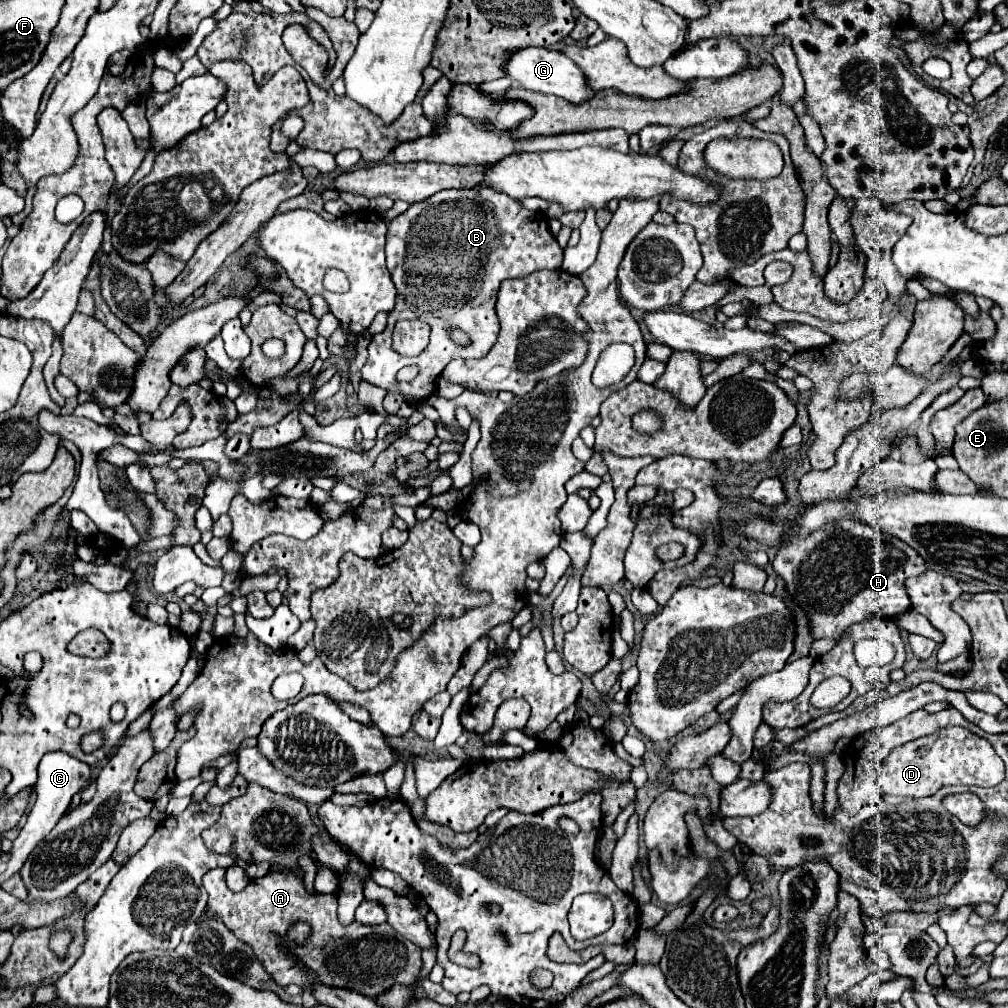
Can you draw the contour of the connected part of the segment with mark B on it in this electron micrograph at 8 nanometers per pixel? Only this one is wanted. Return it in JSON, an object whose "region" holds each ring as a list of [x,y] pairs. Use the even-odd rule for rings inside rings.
{"region":[[[483,185],[483,187],[473,187],[473,189],[447,189],[447,191],[439,191],[439,193],[431,195],[431,199],[425,199],[423,203],[411,205],[405,213],[401,213],[399,217],[395,217],[395,219],[389,223],[385,253],[387,253],[387,269],[389,269],[389,273],[391,273],[391,277],[393,277],[395,287],[397,287],[395,309],[389,313],[387,327],[385,327],[381,333],[373,335],[373,339],[371,339],[371,343],[369,343],[369,357],[367,357],[367,363],[365,363],[363,369],[361,369],[361,377],[363,377],[365,381],[369,381],[369,383],[373,383],[373,385],[377,385],[377,387],[381,387],[381,389],[385,389],[387,393],[399,393],[399,395],[403,395],[409,405],[419,405],[421,401],[429,399],[429,397],[435,393],[435,381],[439,379],[443,367],[445,367],[451,359],[457,359],[457,357],[461,357],[461,359],[471,359],[471,357],[473,357],[473,359],[481,359],[481,357],[487,355],[487,351],[495,345],[495,339],[497,339],[497,335],[499,335],[499,317],[495,315],[495,299],[497,299],[497,291],[499,291],[501,281],[513,279],[513,277],[525,277],[525,275],[529,275],[531,271],[537,271],[537,269],[553,269],[553,267],[559,269],[559,267],[561,267],[561,261],[563,261],[563,249],[559,247],[557,239],[555,239],[555,237],[551,235],[551,231],[549,231],[549,219],[547,219],[543,213],[539,213],[539,211],[529,211],[529,209],[525,209],[525,207],[521,205],[521,201],[511,199],[509,195],[503,195],[503,193],[499,193],[499,191],[495,191],[495,189],[487,187],[487,185]],[[415,317],[431,325],[431,341],[429,341],[429,345],[421,351],[421,355],[417,355],[417,357],[403,357],[403,355],[395,353],[393,347],[391,347],[391,331],[393,331],[393,325],[395,325],[399,319],[415,319]],[[449,329],[459,329],[459,331],[463,331],[465,335],[469,335],[469,345],[459,345],[459,343],[455,343],[455,341],[451,339],[451,335],[449,335]],[[405,365],[417,365],[417,367],[419,367],[419,375],[417,375],[411,383],[399,383],[399,381],[395,379],[397,371],[399,371],[401,367],[405,367]]]}

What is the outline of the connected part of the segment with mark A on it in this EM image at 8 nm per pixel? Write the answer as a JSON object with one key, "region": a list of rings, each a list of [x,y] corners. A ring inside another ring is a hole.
{"region":[[[211,869],[207,875],[203,875],[203,887],[209,893],[209,911],[213,911],[241,941],[255,949],[267,973],[281,987],[293,983],[301,987],[301,991],[307,991],[307,977],[287,955],[281,953],[281,943],[277,937],[285,937],[289,923],[297,919],[311,923],[313,935],[305,945],[295,947],[295,943],[289,943],[289,947],[325,985],[345,987],[361,995],[375,997],[395,983],[415,983],[423,969],[421,949],[415,947],[415,943],[403,939],[387,923],[373,927],[351,923],[349,927],[343,927],[337,921],[337,897],[309,895],[295,871],[273,871],[265,877],[251,879],[243,891],[233,893],[225,885],[225,869]]]}

